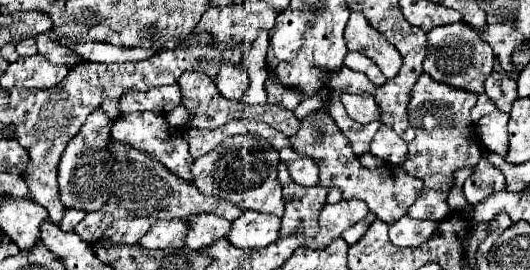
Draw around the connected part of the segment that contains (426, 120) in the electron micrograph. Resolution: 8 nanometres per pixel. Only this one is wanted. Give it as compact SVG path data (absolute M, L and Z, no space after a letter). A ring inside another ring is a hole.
M421 75L411 91L411 99L407 103L409 123L415 129L415 139L409 143L407 161L401 165L413 177L423 181L423 191L419 199L409 207L407 215L413 219L433 219L443 221L449 213L445 203L447 191L451 189L453 171L459 167L473 167L481 157L481 143L475 135L475 125L471 121L471 107L477 97L465 91L455 91L443 83L435 83Z

